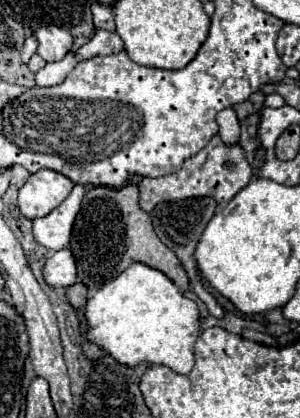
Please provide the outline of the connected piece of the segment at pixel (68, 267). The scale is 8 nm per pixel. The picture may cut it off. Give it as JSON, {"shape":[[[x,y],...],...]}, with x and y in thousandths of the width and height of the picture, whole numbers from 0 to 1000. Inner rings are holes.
{"shape":[[[233,596],[167,605],[140,639],[147,672],[180,691],[213,691],[253,677],[253,629]]]}

